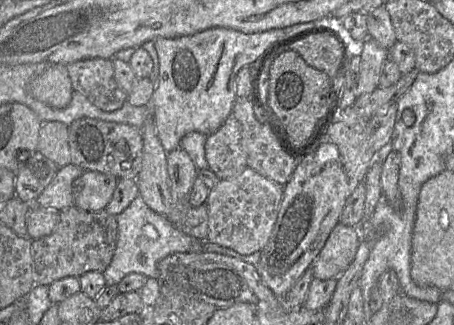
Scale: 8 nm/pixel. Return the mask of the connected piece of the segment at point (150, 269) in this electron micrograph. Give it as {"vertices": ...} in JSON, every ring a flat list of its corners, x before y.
{"vertices":[[139,194,131,204,116,216,117,245,111,263,103,272,106,285,117,285,126,275,140,273,147,278,159,279,157,263,174,253,202,252,204,241,177,229,167,217,150,209]]}

